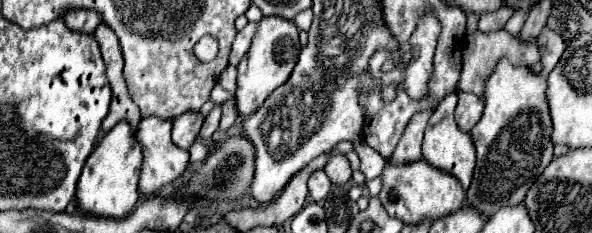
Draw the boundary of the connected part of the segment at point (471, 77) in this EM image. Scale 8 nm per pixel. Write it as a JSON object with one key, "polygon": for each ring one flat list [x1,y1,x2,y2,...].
{"polygon":[[476,30,474,34,468,34,466,42,464,42,464,64,462,64,462,76,458,80,458,90,472,92,482,98,484,84,486,84,488,76,494,72,500,58,508,58,514,66,532,66,540,60,540,52,536,52,536,42,524,46,524,44,520,44,520,38,508,34,506,30,498,30,498,32]]}

